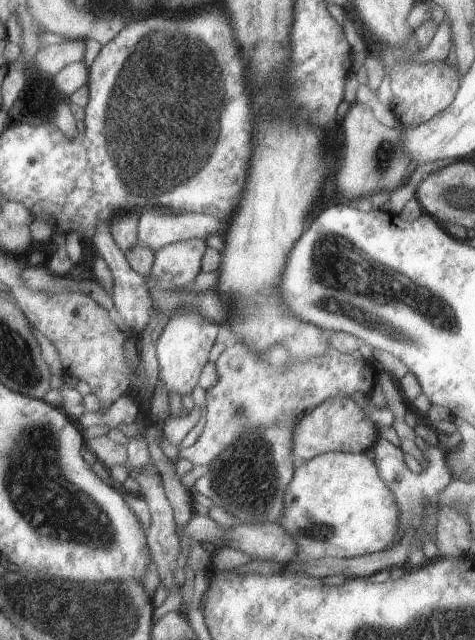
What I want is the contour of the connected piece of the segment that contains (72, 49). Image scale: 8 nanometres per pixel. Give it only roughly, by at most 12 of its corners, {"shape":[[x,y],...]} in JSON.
{"shape":[[85,40],[42,46],[36,67],[56,75],[63,67],[84,62]]}

